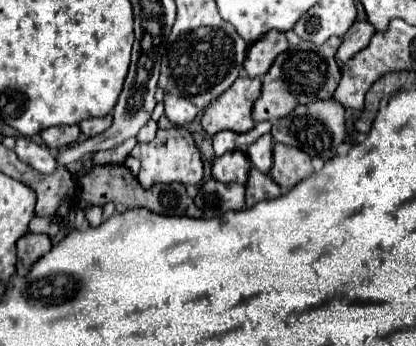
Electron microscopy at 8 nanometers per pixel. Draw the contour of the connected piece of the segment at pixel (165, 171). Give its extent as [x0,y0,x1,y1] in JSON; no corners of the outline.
[131,127,203,189]

